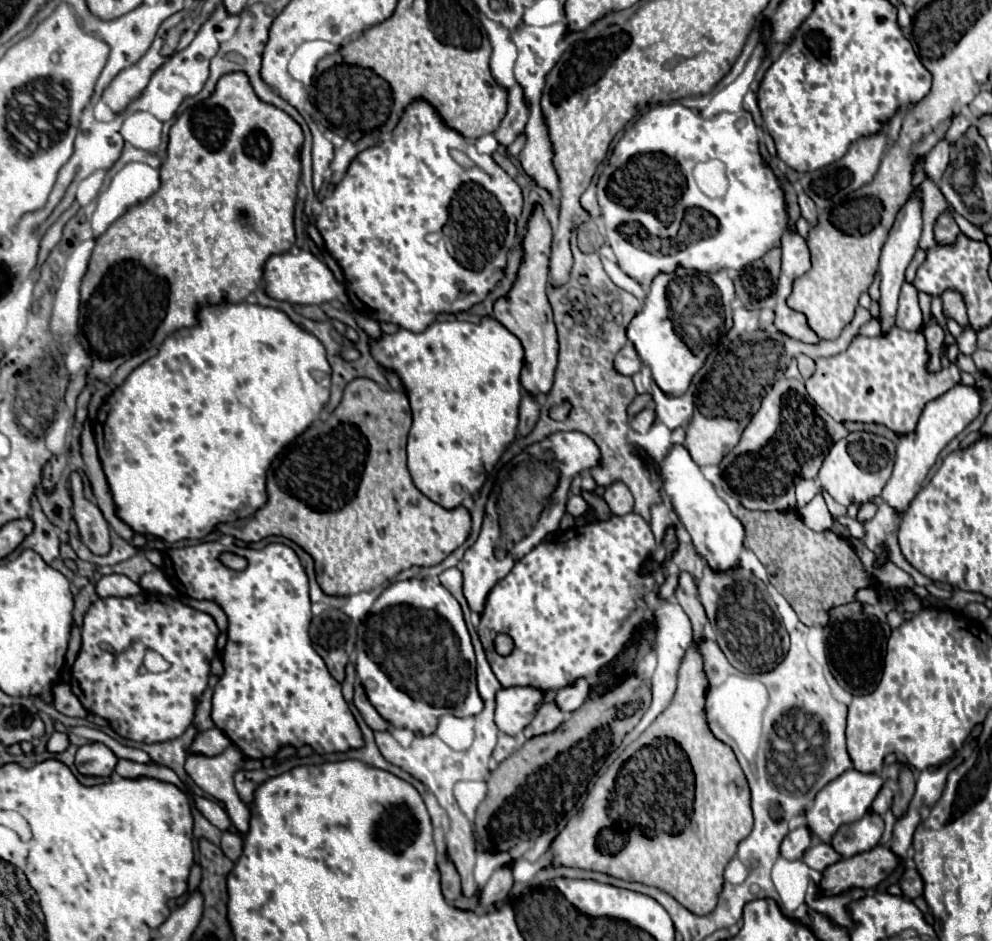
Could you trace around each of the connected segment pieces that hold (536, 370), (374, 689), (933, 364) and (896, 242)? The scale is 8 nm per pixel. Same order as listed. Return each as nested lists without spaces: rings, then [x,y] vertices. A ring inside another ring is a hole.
[[[534,204],[532,214],[526,224],[526,234],[522,238],[522,264],[514,286],[504,298],[494,302],[494,318],[504,324],[524,348],[524,368],[522,368],[522,386],[530,394],[546,394],[554,380],[556,358],[558,358],[558,338],[556,326],[552,320],[550,302],[546,298],[548,286],[548,260],[550,260],[550,242],[552,242],[552,226],[540,204]]]
[[[410,578],[398,580],[382,590],[366,616],[364,632],[356,642],[356,652],[356,674],[370,704],[388,724],[396,728],[408,728],[416,734],[428,736],[436,732],[440,716],[454,714],[458,718],[466,718],[482,712],[484,708],[476,688],[474,648],[460,604],[440,582]]]
[[[930,316],[922,326],[922,334],[926,336],[926,350],[928,350],[926,368],[928,368],[928,372],[938,372],[938,370],[942,370],[940,342],[944,342],[944,330],[938,324],[938,320],[934,316]]]
[[[914,194],[914,198],[910,198],[910,202],[898,212],[898,218],[890,230],[890,236],[882,248],[882,256],[880,256],[880,326],[882,326],[882,336],[890,332],[890,328],[894,326],[894,318],[896,318],[896,308],[898,308],[898,294],[900,288],[904,284],[904,272],[906,266],[910,264],[914,252],[918,250],[918,240],[920,240],[920,232],[922,232],[922,214],[920,214],[922,202],[920,202],[920,194]]]

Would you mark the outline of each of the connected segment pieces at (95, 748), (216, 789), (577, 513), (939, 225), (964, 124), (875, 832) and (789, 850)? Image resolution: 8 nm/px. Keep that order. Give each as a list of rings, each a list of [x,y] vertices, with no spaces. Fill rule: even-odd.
[[[100,742],[84,744],[76,752],[76,768],[86,776],[112,776],[114,762],[118,762],[116,754]]]
[[[230,744],[224,752],[220,752],[220,754],[216,754],[216,756],[188,754],[188,758],[186,758],[186,772],[188,772],[188,776],[196,782],[196,786],[200,786],[206,794],[210,794],[210,796],[214,796],[214,798],[218,798],[218,800],[222,800],[222,802],[226,804],[226,812],[228,812],[232,824],[238,828],[240,834],[246,834],[250,812],[248,812],[248,806],[246,806],[244,802],[238,802],[238,794],[236,794],[236,790],[234,790],[234,780],[232,780],[234,774],[236,774],[236,770],[238,770],[242,764],[244,764],[244,754],[238,750],[238,746]]]
[[[570,496],[568,498],[568,504],[566,504],[566,510],[574,516],[574,518],[580,518],[580,516],[588,516],[588,522],[594,522],[596,518],[592,516],[592,508],[588,506],[588,502],[582,498],[582,496]]]
[[[940,214],[934,224],[934,236],[936,242],[954,242],[954,238],[960,234],[958,224],[954,222],[952,214]]]
[[[962,114],[958,116],[958,118],[954,118],[954,122],[952,122],[952,126],[948,128],[948,132],[946,132],[946,140],[948,140],[948,144],[952,146],[964,132],[966,132],[966,128],[970,126],[970,120],[966,120]]]
[[[868,812],[862,820],[852,822],[850,826],[842,826],[838,834],[832,838],[832,848],[842,856],[850,858],[860,852],[872,850],[884,832],[884,822],[878,814]]]
[[[800,826],[796,830],[792,830],[780,844],[780,856],[786,860],[800,860],[806,846],[810,846],[812,842],[812,834],[810,830],[806,830],[806,826]]]

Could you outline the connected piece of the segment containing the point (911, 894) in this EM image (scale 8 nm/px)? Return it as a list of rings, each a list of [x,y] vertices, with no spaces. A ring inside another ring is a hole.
[[[908,866],[900,878],[900,888],[902,888],[902,894],[908,898],[908,900],[914,900],[918,896],[922,896],[922,878],[918,876],[916,868],[914,866]]]

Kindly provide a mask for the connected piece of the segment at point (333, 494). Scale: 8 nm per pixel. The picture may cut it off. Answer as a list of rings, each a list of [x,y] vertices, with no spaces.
[[[354,378],[342,396],[342,402],[336,406],[336,410],[328,416],[326,422],[314,422],[308,430],[302,432],[302,436],[294,438],[272,462],[270,470],[268,470],[268,504],[258,510],[254,516],[246,518],[246,520],[236,520],[232,526],[228,524],[228,532],[244,542],[258,542],[260,538],[268,538],[268,536],[286,536],[290,540],[294,540],[298,546],[302,546],[316,562],[316,580],[320,584],[320,588],[326,594],[338,594],[338,596],[350,596],[350,594],[358,594],[362,590],[374,590],[378,586],[382,586],[384,580],[398,576],[402,570],[408,570],[412,566],[436,566],[438,562],[442,562],[450,552],[454,552],[458,546],[464,544],[464,540],[470,534],[470,514],[464,506],[458,506],[454,510],[446,510],[434,502],[430,502],[412,482],[410,472],[406,470],[406,436],[408,436],[408,428],[412,424],[412,416],[410,416],[410,406],[408,406],[408,398],[402,390],[382,390],[374,380],[370,378]]]

